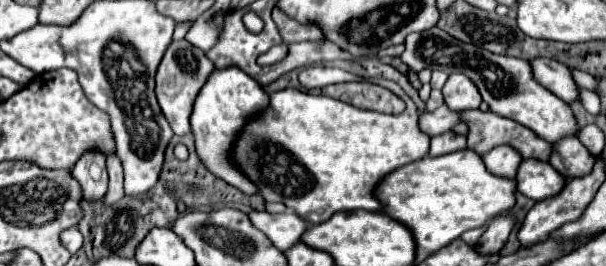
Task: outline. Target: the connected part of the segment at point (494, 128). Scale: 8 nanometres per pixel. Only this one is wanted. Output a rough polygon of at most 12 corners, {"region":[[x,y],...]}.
{"region":[[463,112],[467,146],[485,156],[509,144],[525,160],[549,162],[551,144],[523,124]]}

